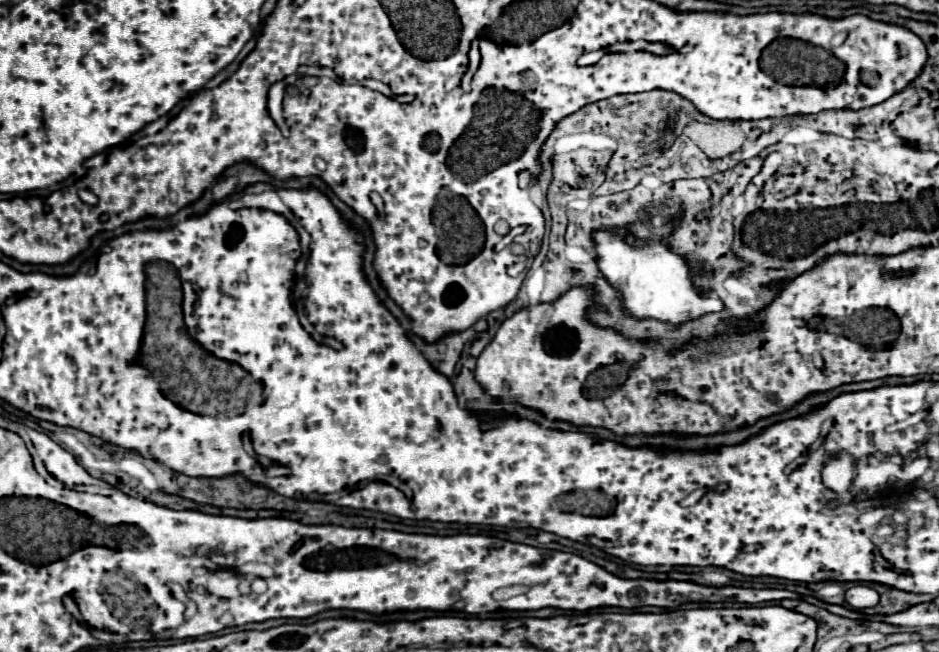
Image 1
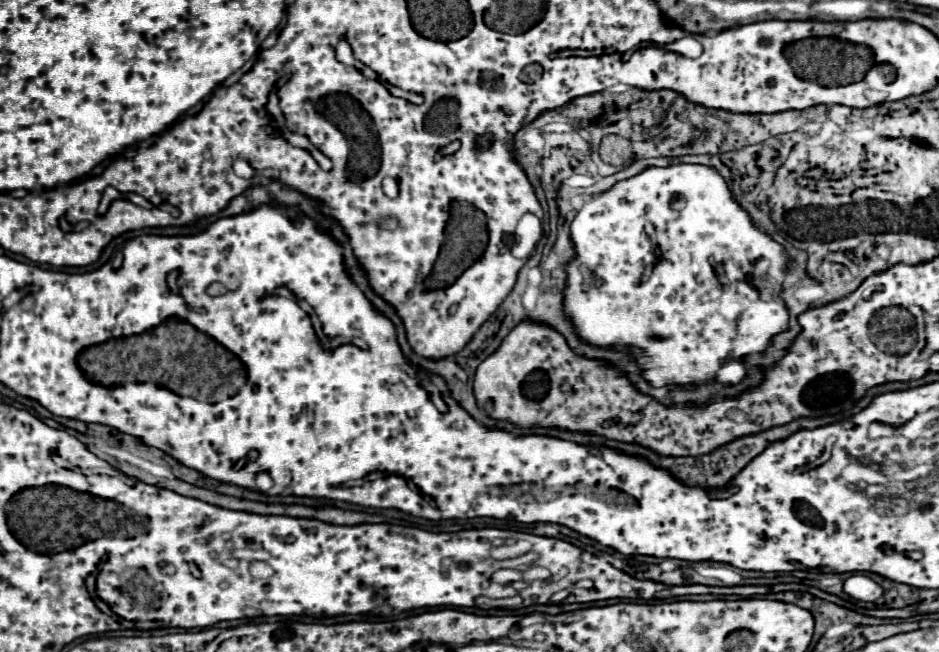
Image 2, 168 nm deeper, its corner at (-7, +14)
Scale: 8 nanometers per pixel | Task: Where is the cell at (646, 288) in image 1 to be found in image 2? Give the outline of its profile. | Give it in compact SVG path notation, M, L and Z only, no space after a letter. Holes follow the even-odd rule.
M678 163L678 165L668 165L668 167L646 167L642 173L618 181L612 189L592 195L586 199L584 207L576 213L576 217L570 223L570 241L574 245L574 257L564 265L566 271L566 287L564 287L564 301L562 301L562 311L564 315L572 321L574 331L582 337L584 343L596 345L596 347L610 347L610 349L620 349L626 351L630 357L634 357L636 365L642 369L642 377L652 385L652 387L664 387L664 385L704 385L710 381L716 381L716 371L730 359L730 361L742 361L744 355L748 353L762 353L770 347L772 337L788 331L788 307L784 299L780 297L784 279L788 277L788 263L790 255L780 245L774 241L768 233L764 233L750 217L750 213L732 197L732 191L728 189L724 177L708 165L698 165L698 163ZM644 221L652 221L656 227L656 235L662 235L662 245L658 247L662 255L662 263L654 265L654 253L650 249L650 239L644 231Z

